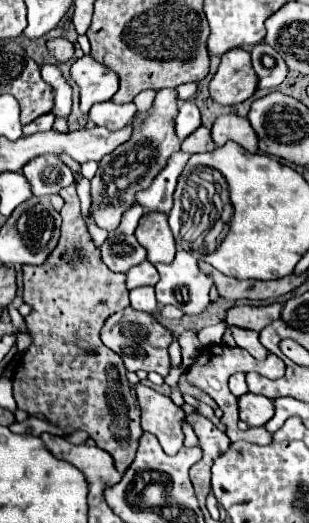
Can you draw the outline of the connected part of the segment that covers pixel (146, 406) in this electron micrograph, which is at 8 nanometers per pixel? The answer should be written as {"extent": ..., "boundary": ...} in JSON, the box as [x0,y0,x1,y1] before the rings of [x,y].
{"extent":[133,382,183,454],"boundary":[[[141,382],[133,386],[137,402],[141,408],[141,426],[143,430],[155,434],[159,444],[167,454],[177,454],[183,446],[183,410],[173,404],[173,400],[157,390],[143,386]]]}

